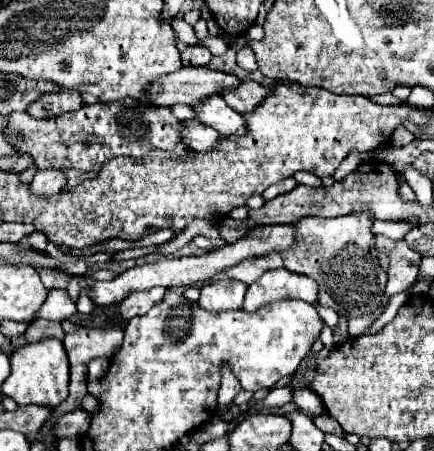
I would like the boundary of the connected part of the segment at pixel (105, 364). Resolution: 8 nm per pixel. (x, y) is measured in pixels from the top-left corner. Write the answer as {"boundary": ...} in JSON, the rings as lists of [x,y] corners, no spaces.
{"boundary":[[[107,359],[91,361],[91,365],[88,365],[88,380],[101,379],[107,369],[109,369],[109,361]]]}

